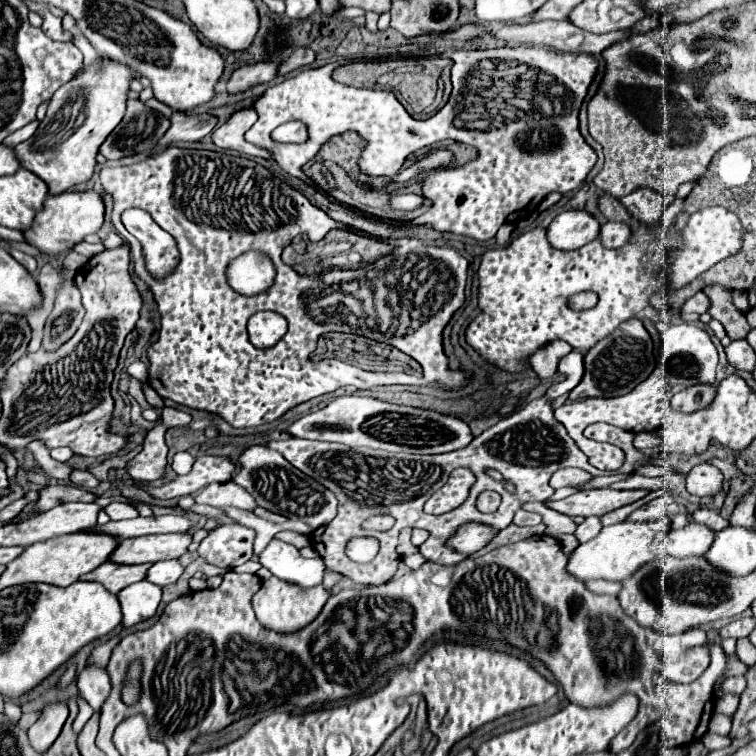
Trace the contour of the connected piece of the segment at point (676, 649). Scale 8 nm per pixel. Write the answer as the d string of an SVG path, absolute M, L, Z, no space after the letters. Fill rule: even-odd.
M668 636L668 640L662 642L662 658L658 658L658 674L664 676L668 682L690 684L708 668L710 652L708 646L694 646L694 650L684 650L678 640L680 640L678 636Z

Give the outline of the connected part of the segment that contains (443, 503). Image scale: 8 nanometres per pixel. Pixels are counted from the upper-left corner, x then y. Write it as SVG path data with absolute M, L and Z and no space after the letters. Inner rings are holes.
M458 468L450 474L448 482L432 494L432 498L424 504L424 510L430 514L442 514L458 508L466 498L470 486L476 482L476 478L467 468Z

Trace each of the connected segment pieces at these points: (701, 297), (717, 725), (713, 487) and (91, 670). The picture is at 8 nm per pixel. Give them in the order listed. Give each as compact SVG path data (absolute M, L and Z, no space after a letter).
M698 292L696 296L692 296L692 298L682 306L682 312L698 312L698 314L704 314L704 312L708 312L706 308L710 308L710 298L708 298L704 292Z
M714 714L712 720L710 720L710 728L708 730L714 732L714 734L720 734L720 736L726 736L730 732L730 726L732 726L732 718Z
M698 464L686 476L686 488L694 496L716 496L722 490L724 476L712 464Z
M86 666L78 676L78 694L84 698L96 712L110 694L110 678L106 670L96 666Z

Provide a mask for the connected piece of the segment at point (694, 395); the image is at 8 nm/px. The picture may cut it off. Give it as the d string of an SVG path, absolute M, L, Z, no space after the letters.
M716 382L714 384L702 384L702 386L688 386L686 390L672 396L672 408L678 408L680 412L694 412L706 408L714 396L716 396Z

